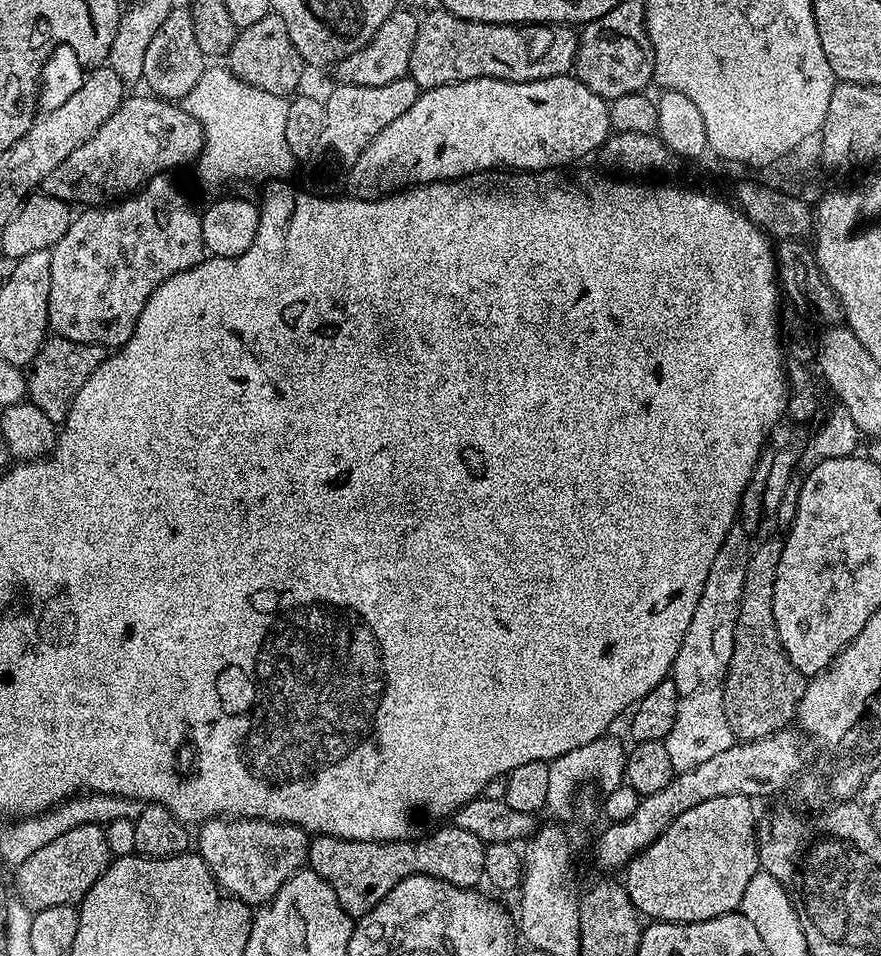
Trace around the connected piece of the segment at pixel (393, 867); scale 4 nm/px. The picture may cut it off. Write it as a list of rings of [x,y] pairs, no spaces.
[[[440,826],[437,832],[429,831],[414,840],[375,840],[374,842],[362,842],[361,840],[347,840],[346,838],[334,838],[333,836],[313,835],[308,841],[307,867],[319,874],[323,880],[338,894],[338,902],[342,910],[353,918],[366,915],[398,882],[402,882],[411,876],[429,876],[442,882],[448,882],[459,888],[476,888],[485,879],[483,868],[483,854],[485,845],[474,834],[455,826]]]

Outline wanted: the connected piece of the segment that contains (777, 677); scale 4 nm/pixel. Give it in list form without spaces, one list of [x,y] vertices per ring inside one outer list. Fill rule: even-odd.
[[[764,540],[751,549],[746,562],[746,582],[742,582],[742,602],[738,610],[738,622],[734,630],[734,654],[730,654],[728,670],[722,681],[724,693],[724,713],[726,722],[730,722],[730,730],[737,741],[761,739],[772,732],[787,729],[796,719],[796,708],[804,693],[805,681],[800,671],[792,665],[790,658],[784,653],[782,642],[778,638],[778,626],[774,626],[774,578],[776,567],[780,561],[781,541]]]

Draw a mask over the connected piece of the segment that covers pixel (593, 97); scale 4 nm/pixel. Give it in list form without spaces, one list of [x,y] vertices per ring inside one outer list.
[[[572,74],[555,76],[545,80],[527,80],[521,84],[515,84],[513,80],[478,78],[477,80],[467,80],[466,82],[458,82],[450,86],[429,88],[421,91],[419,98],[414,102],[414,106],[410,106],[410,110],[406,110],[406,114],[401,114],[400,117],[394,118],[394,122],[390,122],[390,126],[386,126],[386,130],[381,130],[378,133],[378,138],[374,138],[374,142],[370,142],[370,146],[366,146],[366,150],[362,150],[361,156],[358,157],[358,162],[354,162],[354,170],[348,172],[346,181],[347,195],[358,200],[379,200],[381,196],[408,190],[413,186],[451,182],[460,179],[462,176],[473,176],[476,172],[491,172],[493,170],[542,172],[545,170],[563,169],[565,166],[568,166],[564,164],[572,164],[575,160],[580,160],[583,156],[590,155],[591,152],[593,155],[603,146],[604,141],[608,139],[612,132],[608,106],[609,101],[604,100],[598,94],[594,94],[594,90],[587,88],[581,80],[576,79],[575,75]]]

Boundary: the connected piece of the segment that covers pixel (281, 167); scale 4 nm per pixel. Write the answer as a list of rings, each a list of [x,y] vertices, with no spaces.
[[[209,67],[197,85],[182,100],[183,107],[200,124],[204,150],[195,165],[204,188],[236,190],[247,184],[267,185],[277,178],[288,178],[294,158],[286,146],[286,110],[289,97],[266,94],[228,71],[227,67]]]

